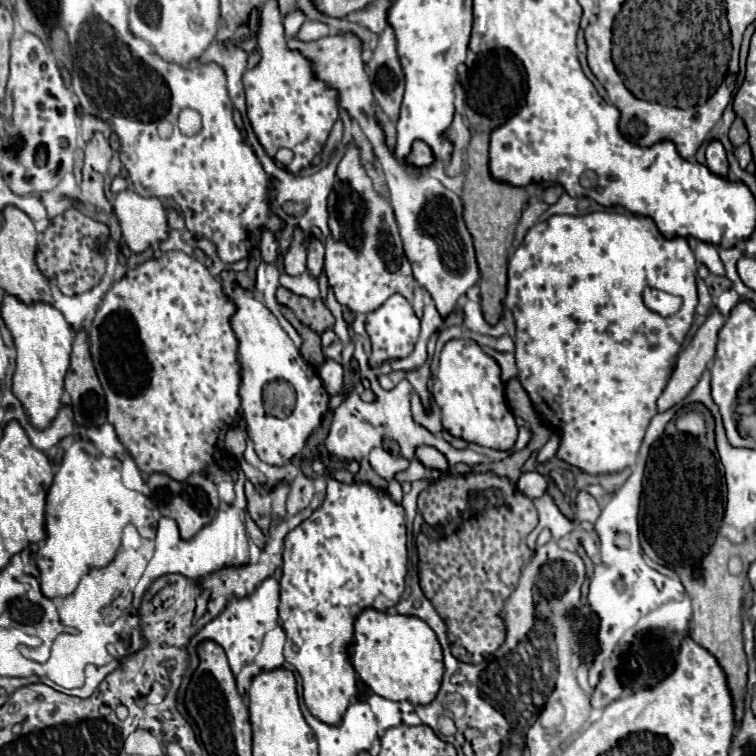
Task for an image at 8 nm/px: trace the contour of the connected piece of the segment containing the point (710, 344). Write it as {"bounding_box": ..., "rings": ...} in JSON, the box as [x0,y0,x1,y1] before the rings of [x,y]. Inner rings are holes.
{"bounding_box":[658,311,724,413],"rings":[[[714,311],[698,329],[690,345],[680,353],[674,373],[658,399],[658,413],[664,413],[676,403],[680,403],[696,387],[696,383],[700,381],[702,373],[708,367],[708,361],[712,361],[714,357],[716,337],[722,325],[724,325],[724,317],[718,311]]]}

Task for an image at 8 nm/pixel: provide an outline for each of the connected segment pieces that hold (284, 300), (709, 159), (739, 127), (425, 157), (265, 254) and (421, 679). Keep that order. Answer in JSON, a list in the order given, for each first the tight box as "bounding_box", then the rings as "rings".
[{"bounding_box":[276,287,334,335],"rings":[[[278,287],[276,301],[278,301],[280,305],[290,307],[290,309],[294,311],[294,315],[296,315],[304,325],[308,325],[312,331],[316,331],[318,335],[334,327],[332,313],[326,309],[326,305],[324,305],[320,299],[312,301],[312,299],[294,295],[294,293],[290,293],[288,289]]]},{"bounding_box":[706,141,730,177],"rings":[[[712,141],[706,149],[706,167],[720,175],[720,177],[728,177],[730,175],[730,165],[728,165],[728,159],[726,159],[726,151],[722,147],[720,141]]]},{"bounding_box":[730,117,748,147],"rings":[[[736,117],[734,123],[732,123],[732,127],[730,127],[730,141],[732,141],[734,147],[738,147],[738,145],[742,145],[742,143],[748,141],[748,133],[746,133],[744,123],[742,123],[740,117]]]},{"bounding_box":[408,141,434,167],"rings":[[[416,141],[412,145],[412,153],[408,155],[408,161],[414,163],[416,167],[426,167],[426,165],[432,165],[434,163],[434,157],[432,157],[430,147],[424,141]]]},{"bounding_box":[260,231,278,265],"rings":[[[262,231],[260,235],[260,253],[262,253],[262,261],[276,265],[278,263],[278,243],[276,243],[276,235]]]},{"bounding_box":[348,609,442,705],"rings":[[[364,609],[354,621],[354,643],[348,645],[348,657],[360,679],[380,697],[392,701],[410,701],[428,705],[442,683],[442,649],[434,631],[418,617]]]}]

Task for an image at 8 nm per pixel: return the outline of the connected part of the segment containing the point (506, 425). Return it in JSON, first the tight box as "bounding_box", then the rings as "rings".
{"bounding_box":[432,339,518,449],"rings":[[[452,339],[444,345],[432,393],[442,411],[442,425],[450,435],[492,449],[510,449],[514,445],[518,427],[506,405],[500,367],[472,339]]]}

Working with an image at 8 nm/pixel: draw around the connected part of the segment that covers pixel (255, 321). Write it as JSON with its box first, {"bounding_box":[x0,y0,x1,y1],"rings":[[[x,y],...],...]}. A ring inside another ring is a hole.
{"bounding_box":[232,287,330,467],"rings":[[[236,287],[234,303],[236,303],[236,315],[232,317],[232,327],[240,341],[238,353],[242,367],[242,385],[240,385],[242,417],[248,423],[248,437],[252,439],[258,457],[268,465],[282,467],[304,449],[306,439],[320,425],[322,413],[328,411],[330,395],[324,389],[318,371],[302,359],[292,339],[280,327],[278,319],[270,313],[270,309],[264,307],[264,303],[256,301],[250,293],[246,293],[240,287]],[[274,379],[284,379],[296,389],[296,407],[294,413],[288,415],[288,419],[276,419],[264,413],[262,387]]]}

